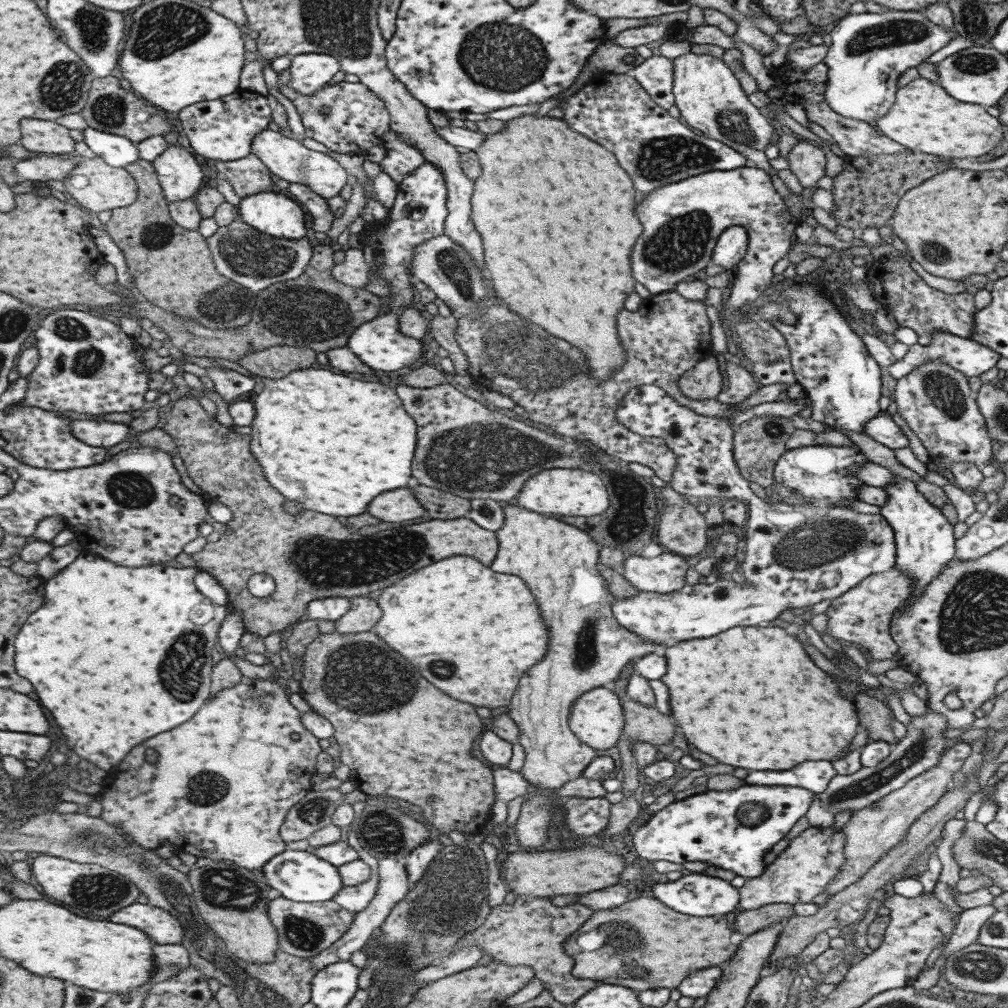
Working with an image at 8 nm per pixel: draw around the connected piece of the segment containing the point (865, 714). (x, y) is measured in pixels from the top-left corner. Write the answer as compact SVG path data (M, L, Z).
M865 692L853 695L853 704L855 704L857 719L859 719L859 730L867 733L870 742L883 740L891 745L897 744L897 740L893 740L889 727L891 719L894 718L889 707L865 695Z

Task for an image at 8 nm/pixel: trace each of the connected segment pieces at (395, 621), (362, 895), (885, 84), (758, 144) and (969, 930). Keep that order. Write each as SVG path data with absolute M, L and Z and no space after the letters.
M453 555L449 558L445 557L445 560L439 560L439 562L433 562L401 580L397 580L395 584L387 586L385 590L382 589L381 593L376 599L379 608L381 609L381 618L372 626L372 630L387 646L391 646L395 652L399 652L427 682L431 682L437 690L441 690L443 694L455 698L455 700L461 700L466 704L475 706L485 706L485 708L497 708L498 706L509 705L509 700L517 688L517 680L521 678L521 674L525 670L529 670L533 664L537 664L545 650L547 650L547 628L539 616L539 610L537 610L537 604L533 600L533 596L529 594L527 586L521 582L521 578L517 576L505 576L505 574L497 574L497 572L491 572L489 568L485 568L483 564L479 564L477 560L469 558L469 556Z
M363 850L360 852L360 858L366 860L371 866L371 876L361 884L341 887L337 891L337 894L334 894L330 898L335 904L338 904L341 908L353 914L364 909L366 904L369 904L369 901L373 898L376 884L378 883L376 860Z
M891 9L882 13L866 12L845 15L831 25L827 32L831 38L831 44L827 47L822 60L826 66L824 101L833 112L867 124L881 118L892 107L897 90L897 78L907 68L921 64L929 55L943 48L952 38L957 37L954 29L946 30L929 22L923 12L901 12Z
M691 52L674 58L672 63L672 95L674 105L679 110L679 119L695 132L699 132L713 140L718 140L721 144L736 150L746 160L749 160L752 166L775 175L777 170L769 167L768 158L764 155L764 150L769 145L769 140L771 140L771 132L773 132L771 124L759 113L757 107L747 101L746 94L742 92L739 81L735 78L732 70L729 70L729 67L719 58Z
M991 904L963 909L958 915L958 920L956 921L955 928L953 928L953 933L950 935L949 942L943 946L940 954L948 957L950 954L953 954L953 951L957 952L970 944L976 943L979 929L981 928L984 920L987 920L987 918L989 918L989 916L991 916L991 914L997 910L999 910L999 908L995 909L995 907L993 907Z

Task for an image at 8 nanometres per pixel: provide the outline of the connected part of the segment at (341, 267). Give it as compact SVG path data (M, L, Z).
M344 248L343 251L345 252L343 261L334 264L330 270L332 279L349 287L365 286L368 283L369 266L363 258L363 252L349 248Z

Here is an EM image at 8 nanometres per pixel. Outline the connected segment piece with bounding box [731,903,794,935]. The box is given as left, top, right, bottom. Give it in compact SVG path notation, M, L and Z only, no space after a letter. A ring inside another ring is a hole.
M766 904L753 910L737 912L731 927L737 934L751 935L757 932L757 929L765 928L774 922L783 922L793 914L791 904Z

